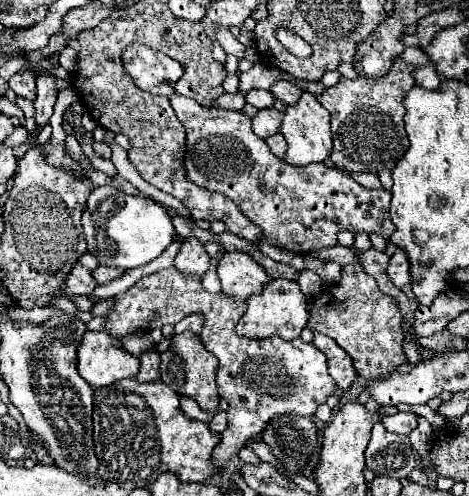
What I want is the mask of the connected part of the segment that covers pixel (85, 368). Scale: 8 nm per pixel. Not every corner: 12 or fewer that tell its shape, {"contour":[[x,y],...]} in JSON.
{"contour":[[86,332],[80,376],[94,388],[136,378],[140,360],[108,332]]}

